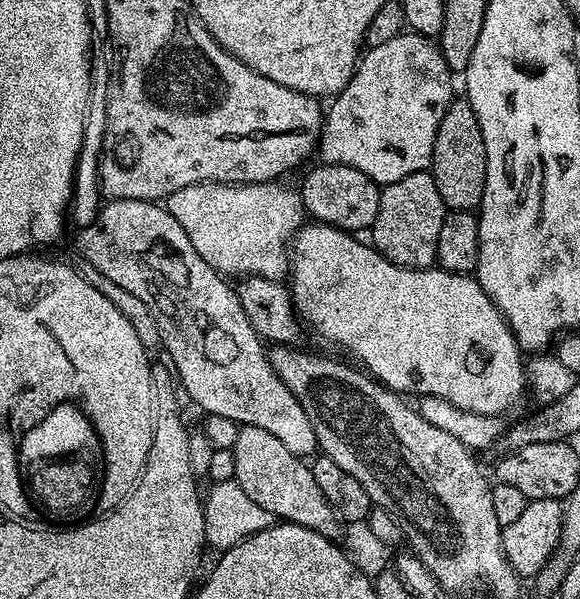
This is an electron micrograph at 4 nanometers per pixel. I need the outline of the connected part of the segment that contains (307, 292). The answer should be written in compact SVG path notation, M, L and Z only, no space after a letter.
M316 220L302 225L291 243L291 257L287 271L287 282L291 287L294 307L299 311L300 317L306 323L313 325L313 330L325 342L333 346L342 346L349 350L348 357L354 363L360 364L382 386L402 395L417 394L416 396L439 396L455 408L463 408L467 412L479 412L480 414L504 415L504 410L509 410L521 398L521 393L527 390L527 366L521 363L523 351L518 346L511 328L505 322L505 317L499 312L499 308L490 300L489 294L483 292L476 277L468 274L452 274L440 268L428 270L409 270L405 266L397 266L388 262L368 241L360 242L360 237L354 236L350 231L341 230L338 226L328 226L325 222Z

